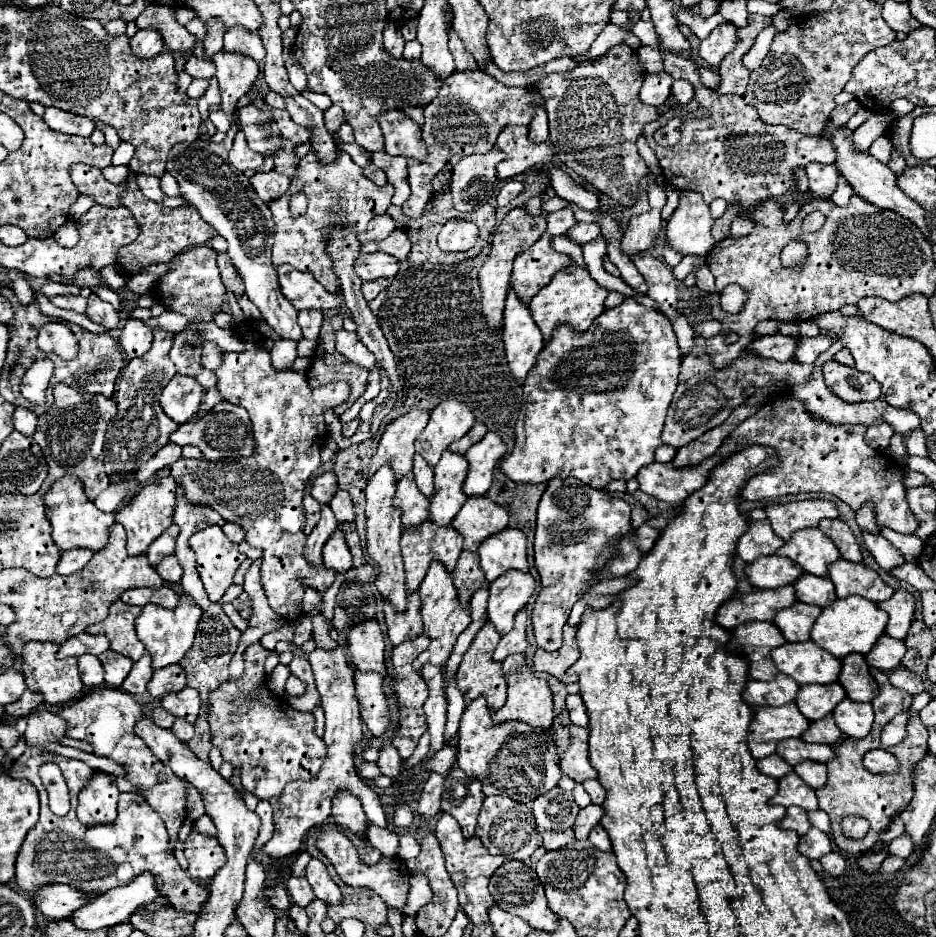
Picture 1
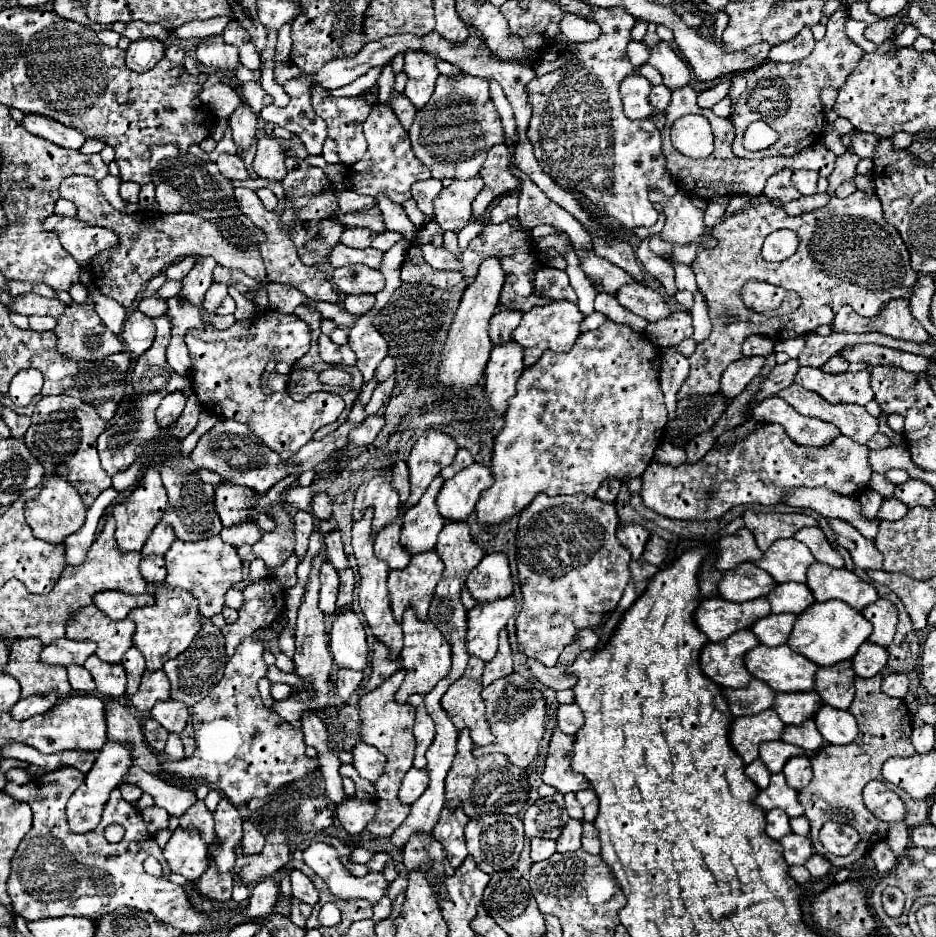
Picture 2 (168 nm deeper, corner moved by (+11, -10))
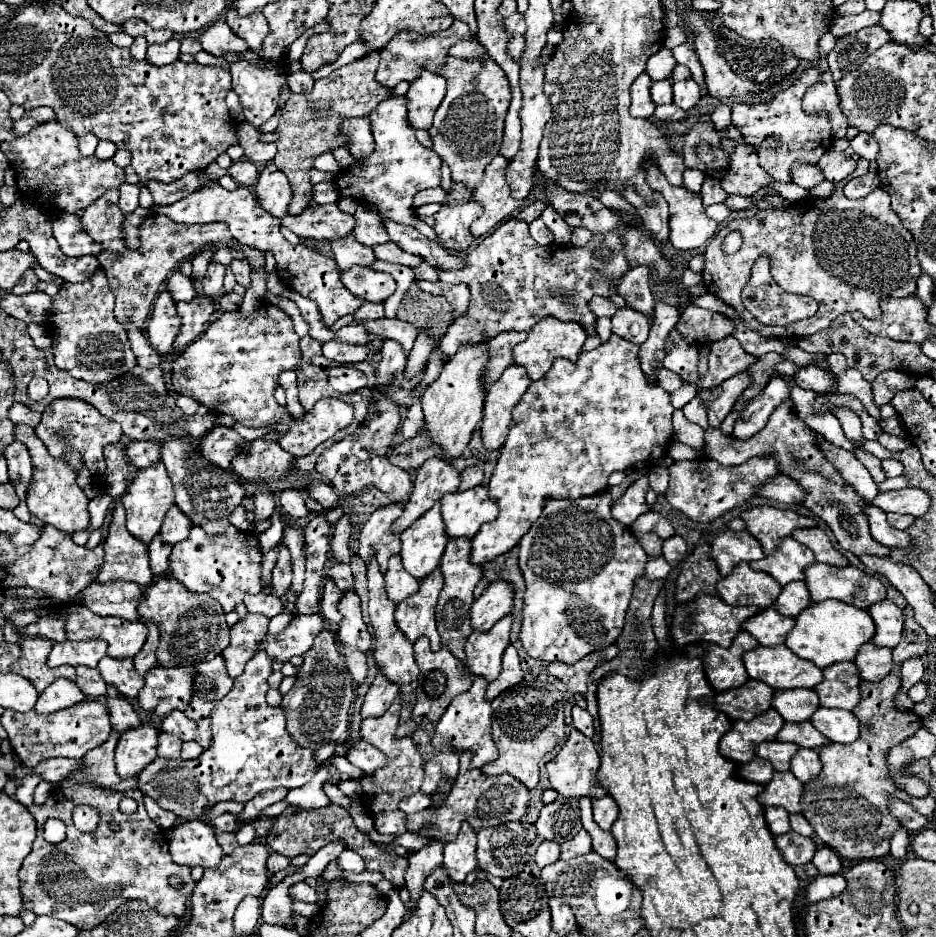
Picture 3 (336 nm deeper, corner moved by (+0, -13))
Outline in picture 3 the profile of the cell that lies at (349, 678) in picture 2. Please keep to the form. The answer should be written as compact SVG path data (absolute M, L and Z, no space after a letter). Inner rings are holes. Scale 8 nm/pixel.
M340 645L340 653L346 657L346 665L348 665L352 679L356 683L364 683L366 673L368 673L366 655L362 651L352 651L352 647L344 647L344 645Z

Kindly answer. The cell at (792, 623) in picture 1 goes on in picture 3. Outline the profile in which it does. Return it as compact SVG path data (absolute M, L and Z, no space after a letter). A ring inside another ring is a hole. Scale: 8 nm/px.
M770 607L770 609L764 609L758 615L750 617L748 621L744 621L742 629L748 631L750 635L754 635L760 645L774 647L774 645L782 645L786 641L788 633L792 631L794 625L796 625L794 617L784 617L784 615L776 613L774 607Z

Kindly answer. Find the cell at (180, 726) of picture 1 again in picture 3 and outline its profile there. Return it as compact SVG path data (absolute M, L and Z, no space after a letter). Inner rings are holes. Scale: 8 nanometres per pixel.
M186 741L182 745L182 759L196 759L196 757L200 757L202 751L204 749L196 741Z

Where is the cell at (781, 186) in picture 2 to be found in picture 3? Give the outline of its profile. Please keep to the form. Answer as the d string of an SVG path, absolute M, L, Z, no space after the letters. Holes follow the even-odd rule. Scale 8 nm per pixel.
M808 65L788 87L778 87L774 97L770 101L762 101L756 105L750 103L736 103L732 105L732 123L740 127L746 141L758 151L760 155L760 167L778 183L792 183L792 163L810 163L816 165L818 159L824 155L824 151L830 149L834 137L830 129L830 119L826 113L806 113L802 109L802 95L810 85L818 81L822 75L818 65ZM776 135L780 137L782 147L778 151L762 149L760 143L764 137Z

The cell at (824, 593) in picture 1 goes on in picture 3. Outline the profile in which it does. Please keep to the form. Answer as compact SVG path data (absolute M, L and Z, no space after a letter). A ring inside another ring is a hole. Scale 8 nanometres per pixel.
M792 581L792 583L782 587L782 593L776 599L774 609L778 613L782 613L782 615L796 617L796 615L800 615L810 605L812 605L812 599L810 599L806 583L804 581Z

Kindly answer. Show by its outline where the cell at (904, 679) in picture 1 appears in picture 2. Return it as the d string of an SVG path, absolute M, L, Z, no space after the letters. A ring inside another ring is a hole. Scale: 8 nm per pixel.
M889 674L883 680L881 688L891 698L903 698L907 694L907 688L909 688L909 678L907 678L907 674Z

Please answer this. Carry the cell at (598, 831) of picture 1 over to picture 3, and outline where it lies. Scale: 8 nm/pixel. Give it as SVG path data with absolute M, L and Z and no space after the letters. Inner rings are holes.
M588 797L580 799L580 813L582 813L582 825L584 825L584 829L592 837L594 851L598 855L602 855L604 859L614 859L616 857L616 841L612 839L612 835L608 831L602 831L594 823L594 819L592 819L592 807L590 807L590 799Z

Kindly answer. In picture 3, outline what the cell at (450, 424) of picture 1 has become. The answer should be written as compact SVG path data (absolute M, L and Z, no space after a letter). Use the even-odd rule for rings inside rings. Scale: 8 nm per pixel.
M432 457L416 473L414 491L408 499L404 513L396 519L392 531L402 533L410 527L420 515L424 515L434 503L438 503L446 493L456 491L460 485L460 471L442 457Z

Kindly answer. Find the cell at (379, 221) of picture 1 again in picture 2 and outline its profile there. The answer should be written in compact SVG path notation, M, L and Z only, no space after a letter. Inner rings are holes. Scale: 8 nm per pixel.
M351 228L341 234L341 244L351 246L351 248L367 248L373 242L373 236L377 236L373 230L365 228Z

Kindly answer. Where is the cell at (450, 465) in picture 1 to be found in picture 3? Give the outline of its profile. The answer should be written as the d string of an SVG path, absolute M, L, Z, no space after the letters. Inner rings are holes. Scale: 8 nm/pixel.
M440 503L426 511L420 519L412 523L412 527L404 529L402 539L402 565L408 573L412 573L416 579L426 577L430 571L434 571L442 559L444 547L448 543L448 535L444 529Z

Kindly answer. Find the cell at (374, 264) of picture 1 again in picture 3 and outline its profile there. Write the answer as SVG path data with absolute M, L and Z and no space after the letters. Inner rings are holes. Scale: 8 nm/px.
M350 267L342 273L342 283L350 293L358 295L360 299L380 303L386 301L396 289L396 283L388 273L380 273L370 267Z

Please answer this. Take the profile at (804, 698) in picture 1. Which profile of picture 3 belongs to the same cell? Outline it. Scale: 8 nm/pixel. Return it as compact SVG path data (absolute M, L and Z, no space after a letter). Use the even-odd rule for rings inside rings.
M788 689L774 691L772 707L788 723L802 723L814 715L814 711L820 707L820 701L814 689Z

